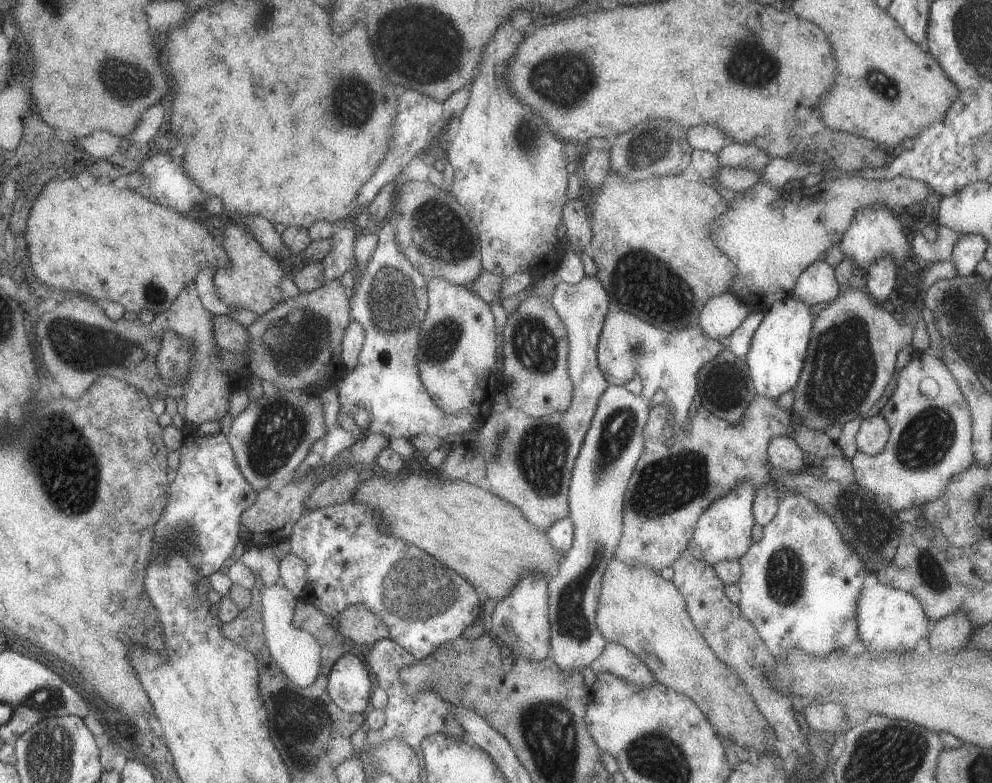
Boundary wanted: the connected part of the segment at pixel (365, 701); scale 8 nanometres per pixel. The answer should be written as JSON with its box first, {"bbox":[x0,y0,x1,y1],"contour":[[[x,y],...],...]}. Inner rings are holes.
{"bbox":[327,652,370,714],"contour":[[[351,652],[341,656],[327,678],[327,693],[332,704],[346,714],[364,714],[370,707],[369,677],[362,660],[357,660]]]}

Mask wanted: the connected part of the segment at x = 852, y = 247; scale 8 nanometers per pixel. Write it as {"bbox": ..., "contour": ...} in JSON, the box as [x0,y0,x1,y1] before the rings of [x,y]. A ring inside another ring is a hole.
{"bbox":[838,206,910,275],"contour":[[[875,206],[859,208],[853,214],[849,228],[845,230],[842,240],[838,244],[843,256],[849,258],[853,262],[853,266],[857,266],[855,269],[857,275],[860,270],[867,270],[869,264],[873,264],[875,260],[879,260],[885,254],[893,260],[897,269],[909,258],[910,255],[907,254],[909,244],[901,230],[901,222],[895,215],[894,210]]]}

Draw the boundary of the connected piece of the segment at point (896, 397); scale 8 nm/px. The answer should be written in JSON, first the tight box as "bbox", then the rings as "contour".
{"bbox":[850,351,973,512],"contour":[[[928,351],[913,352],[909,362],[897,370],[897,386],[880,414],[890,429],[887,444],[877,455],[865,455],[856,451],[850,459],[850,464],[854,483],[877,496],[879,501],[895,512],[936,500],[945,492],[951,476],[961,474],[973,466],[972,423],[965,398],[953,379],[953,374],[942,361],[931,356]]]}

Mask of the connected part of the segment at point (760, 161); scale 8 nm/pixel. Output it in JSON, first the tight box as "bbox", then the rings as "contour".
{"bbox":[716,141,770,174],"contour":[[[730,141],[716,155],[720,167],[738,167],[760,174],[770,162],[770,157],[757,146]]]}

